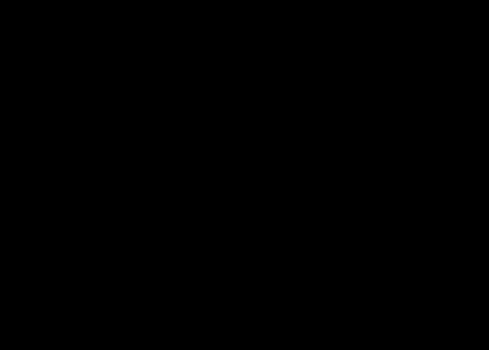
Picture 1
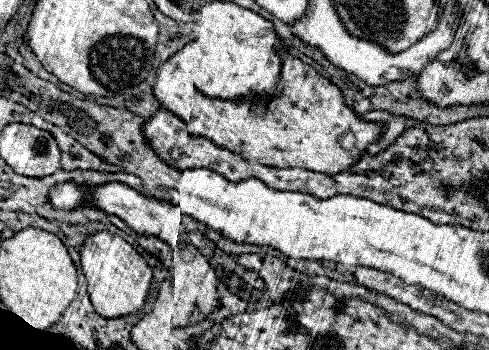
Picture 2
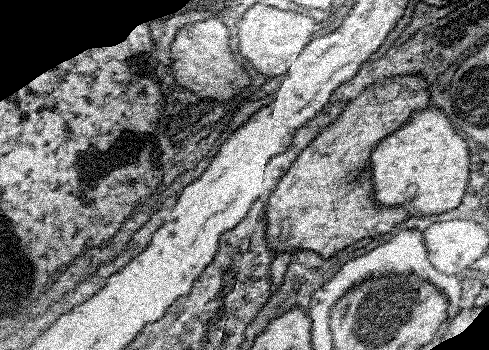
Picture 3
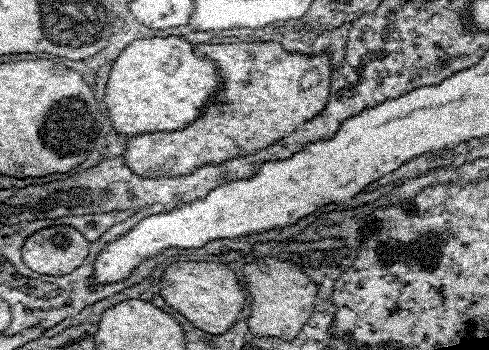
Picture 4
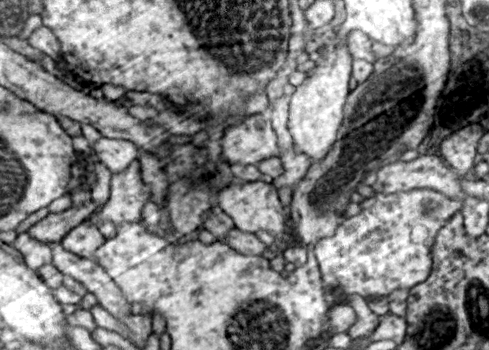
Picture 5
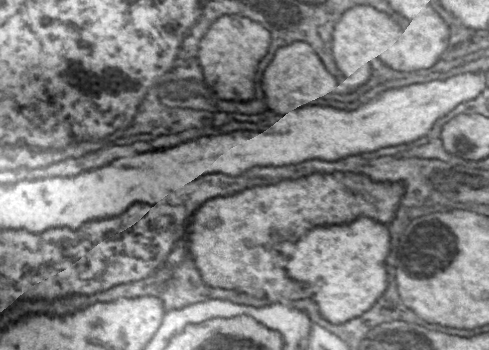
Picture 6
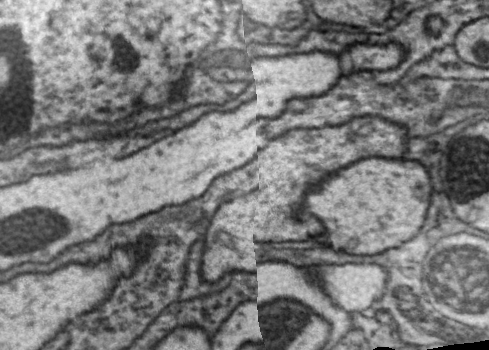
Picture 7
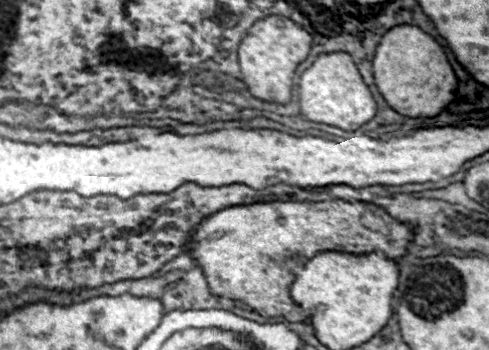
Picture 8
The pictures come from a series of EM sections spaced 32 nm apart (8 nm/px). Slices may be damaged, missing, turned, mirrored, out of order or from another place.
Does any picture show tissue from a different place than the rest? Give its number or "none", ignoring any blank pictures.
5

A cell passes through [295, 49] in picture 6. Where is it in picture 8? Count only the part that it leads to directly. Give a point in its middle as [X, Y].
[332, 93]

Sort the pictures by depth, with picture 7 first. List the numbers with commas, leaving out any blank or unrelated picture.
7, 2, 4, 3, 8, 6

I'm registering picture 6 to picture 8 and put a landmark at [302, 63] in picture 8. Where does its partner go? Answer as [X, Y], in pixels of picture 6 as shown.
[262, 59]

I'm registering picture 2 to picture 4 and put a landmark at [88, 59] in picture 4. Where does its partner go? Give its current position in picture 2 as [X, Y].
[173, 21]

